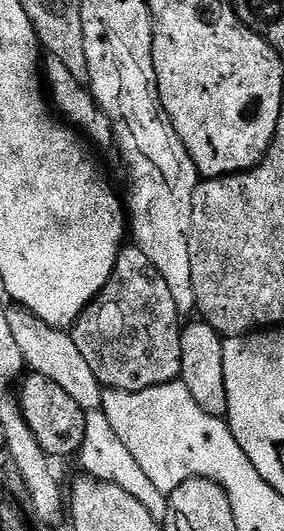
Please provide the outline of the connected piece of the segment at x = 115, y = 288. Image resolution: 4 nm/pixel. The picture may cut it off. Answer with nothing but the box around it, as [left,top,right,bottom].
[70,243,182,393]

